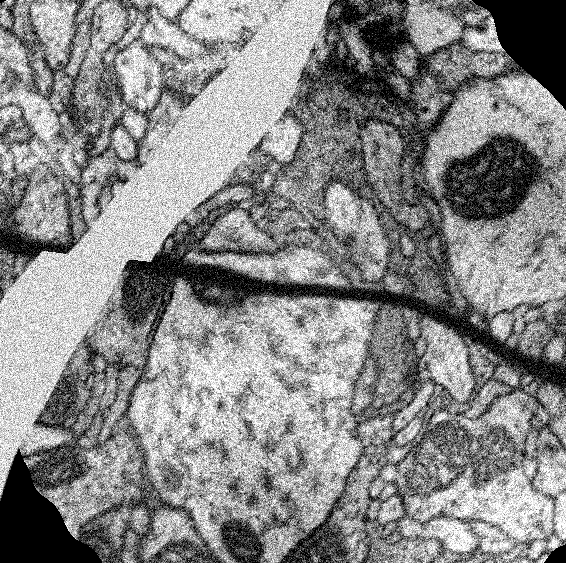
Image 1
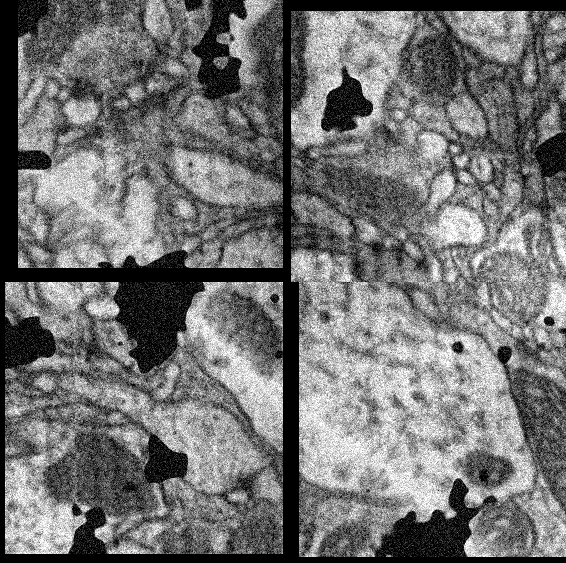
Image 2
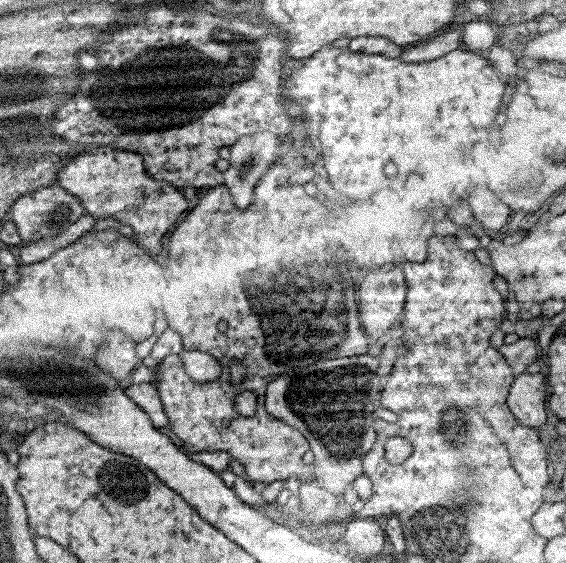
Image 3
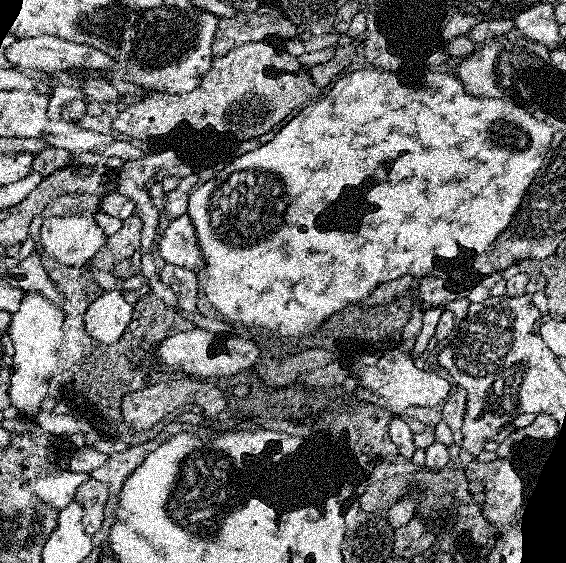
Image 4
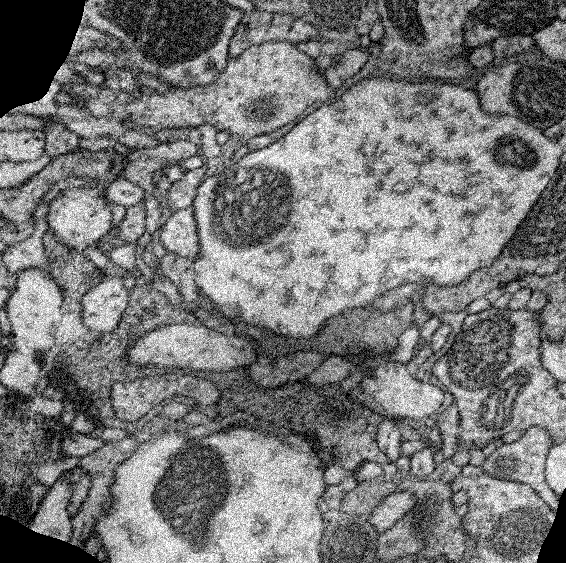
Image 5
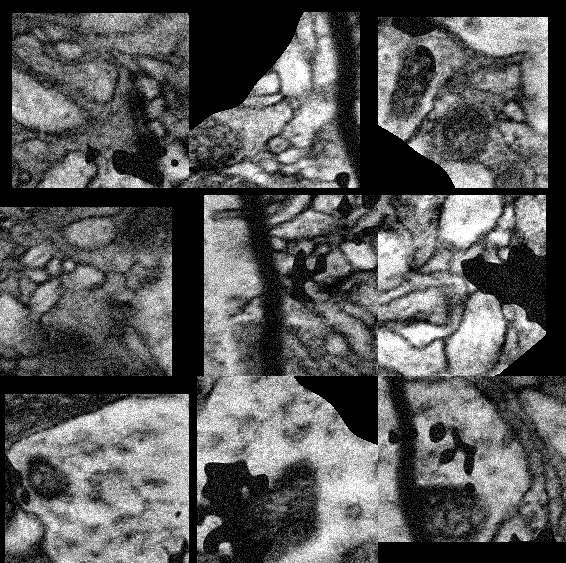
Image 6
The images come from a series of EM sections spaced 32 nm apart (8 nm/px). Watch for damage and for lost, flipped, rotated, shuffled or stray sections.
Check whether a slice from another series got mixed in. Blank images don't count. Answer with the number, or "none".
3

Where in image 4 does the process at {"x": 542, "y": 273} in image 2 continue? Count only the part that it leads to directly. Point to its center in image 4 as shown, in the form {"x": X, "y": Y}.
{"x": 497, "y": 356}

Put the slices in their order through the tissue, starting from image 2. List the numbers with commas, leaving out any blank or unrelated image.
2, 6, 5, 4, 1

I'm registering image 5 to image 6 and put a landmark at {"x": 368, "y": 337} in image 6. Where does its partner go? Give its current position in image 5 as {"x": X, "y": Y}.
{"x": 74, "y": 126}

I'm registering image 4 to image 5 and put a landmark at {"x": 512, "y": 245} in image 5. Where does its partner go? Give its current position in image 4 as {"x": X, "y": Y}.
{"x": 508, "y": 228}

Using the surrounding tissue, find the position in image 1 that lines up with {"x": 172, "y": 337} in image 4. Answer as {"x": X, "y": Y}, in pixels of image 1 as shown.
{"x": 324, "y": 194}

